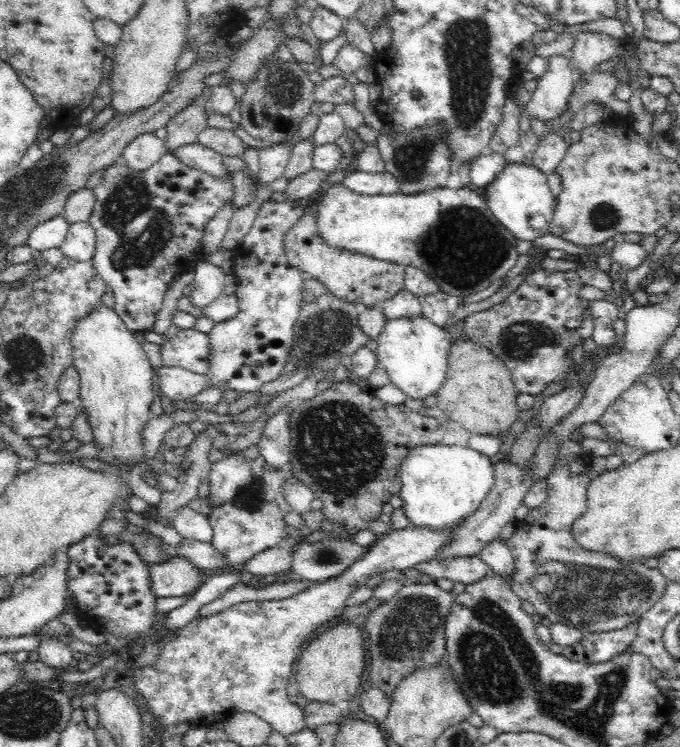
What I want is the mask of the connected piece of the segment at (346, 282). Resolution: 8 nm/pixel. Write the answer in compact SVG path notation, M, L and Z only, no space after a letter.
M305 214L292 228L292 232L288 236L284 236L284 249L286 249L288 264L302 271L305 277L320 280L328 292L342 300L356 304L359 309L381 306L404 289L405 268L402 265L386 262L386 260L372 259L328 245L320 237L316 218L318 216Z

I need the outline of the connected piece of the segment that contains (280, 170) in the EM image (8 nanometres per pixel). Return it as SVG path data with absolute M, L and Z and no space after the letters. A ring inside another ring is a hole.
M275 144L259 150L259 170L256 175L263 184L270 184L283 176L291 157L291 149L288 144Z

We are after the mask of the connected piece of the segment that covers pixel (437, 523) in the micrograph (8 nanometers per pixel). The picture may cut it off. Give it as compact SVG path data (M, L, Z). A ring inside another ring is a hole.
M456 444L419 446L402 461L400 478L403 510L413 526L448 528L478 510L495 482L494 463L489 456Z

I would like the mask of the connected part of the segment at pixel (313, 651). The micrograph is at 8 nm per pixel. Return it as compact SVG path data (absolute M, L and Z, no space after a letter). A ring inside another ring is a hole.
M344 618L328 631L312 639L298 658L296 680L308 701L335 704L351 701L364 674L364 637L357 625Z

